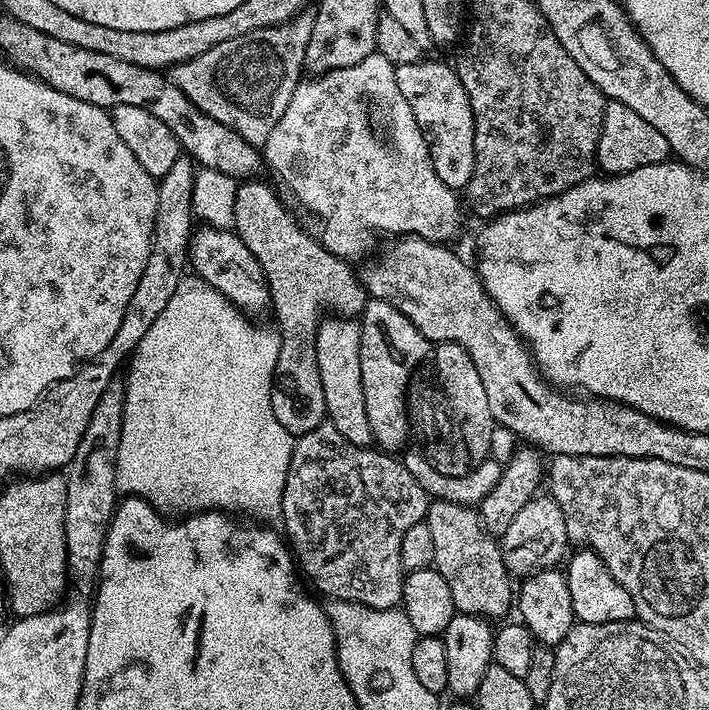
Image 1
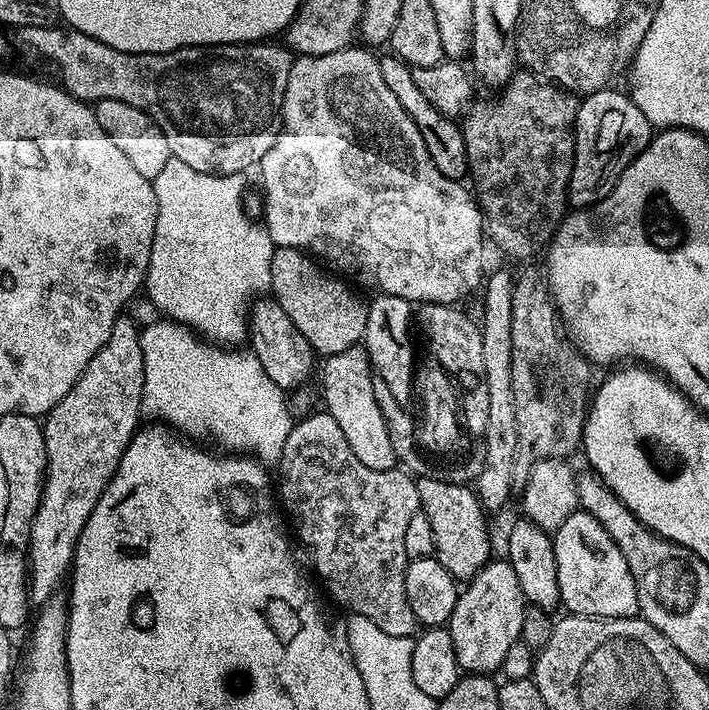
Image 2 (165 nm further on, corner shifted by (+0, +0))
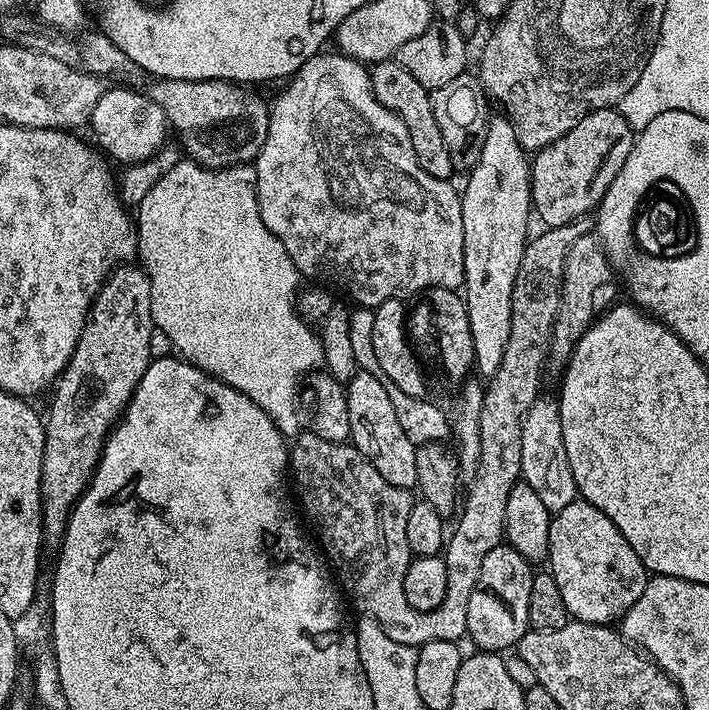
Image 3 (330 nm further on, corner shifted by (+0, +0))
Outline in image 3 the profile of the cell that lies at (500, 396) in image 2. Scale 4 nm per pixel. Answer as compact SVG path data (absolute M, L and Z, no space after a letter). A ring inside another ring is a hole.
M589 214L578 218L569 224L557 228L544 228L541 236L533 235L524 245L522 266L518 266L518 278L514 278L514 294L512 295L512 309L510 310L510 338L506 342L505 353L502 354L501 365L487 381L482 410L479 412L479 442L481 449L478 456L478 469L469 479L466 493L459 513L456 528L449 533L443 552L446 562L447 596L442 606L432 611L416 610L406 599L406 592L402 587L409 562L413 560L406 535L407 519L410 516L414 498L409 489L392 486L382 478L382 474L374 469L362 453L348 442L329 442L314 435L311 430L301 433L291 445L289 451L290 474L298 490L296 493L300 502L316 526L321 547L331 562L336 573L339 585L349 596L355 608L365 617L372 617L382 626L394 642L404 646L419 649L426 642L432 641L461 641L468 631L466 626L467 607L470 597L477 586L479 571L482 570L482 561L486 554L494 550L495 546L503 543L505 528L506 500L513 486L521 479L521 452L522 452L522 422L526 411L533 405L540 395L542 372L548 362L548 346L552 341L552 327L558 314L560 305L560 291L562 277L566 264L568 248L578 242L578 238L589 235L595 229L595 215Z

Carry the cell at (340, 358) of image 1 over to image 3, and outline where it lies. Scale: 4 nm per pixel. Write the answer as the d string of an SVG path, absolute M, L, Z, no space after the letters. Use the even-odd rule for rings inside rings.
M363 370L351 373L352 381L347 381L348 409L350 410L350 443L373 464L374 469L382 474L382 478L392 486L405 489L416 488L417 445L406 438L406 430L398 422L398 414L394 414L394 406L386 395L386 390L374 374Z

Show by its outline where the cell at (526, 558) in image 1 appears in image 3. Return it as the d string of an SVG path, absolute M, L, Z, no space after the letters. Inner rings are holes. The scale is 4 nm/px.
M540 394L533 405L526 411L522 422L522 452L521 452L521 477L523 483L530 486L530 490L535 490L538 498L548 507L549 512L556 513L570 502L578 499L574 474L570 474L570 462L566 462L566 442L562 442L562 422L560 421L560 401L559 399Z

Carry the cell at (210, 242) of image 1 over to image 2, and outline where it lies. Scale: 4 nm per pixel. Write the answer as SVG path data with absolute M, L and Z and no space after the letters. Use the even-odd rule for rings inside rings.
M260 298L251 305L248 318L248 330L250 333L250 351L262 364L264 370L272 382L285 390L300 388L312 376L312 367L318 364L316 351L302 338L298 326L290 322L290 314L282 310L275 299Z

